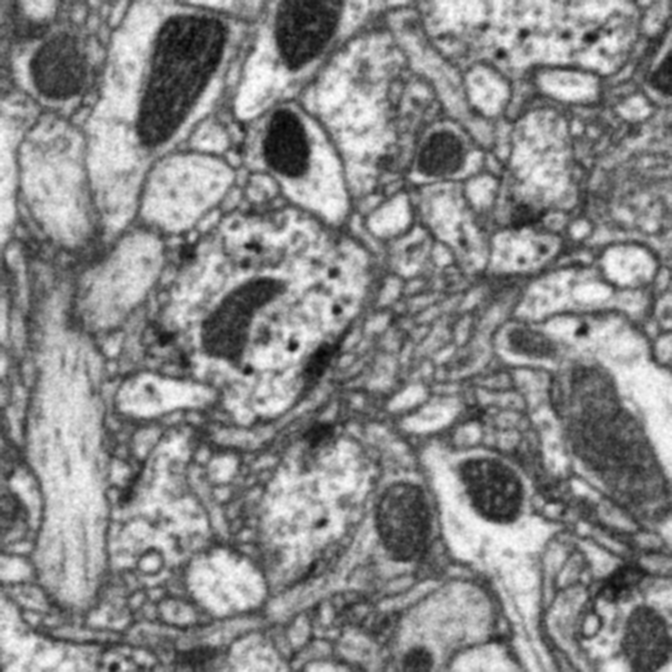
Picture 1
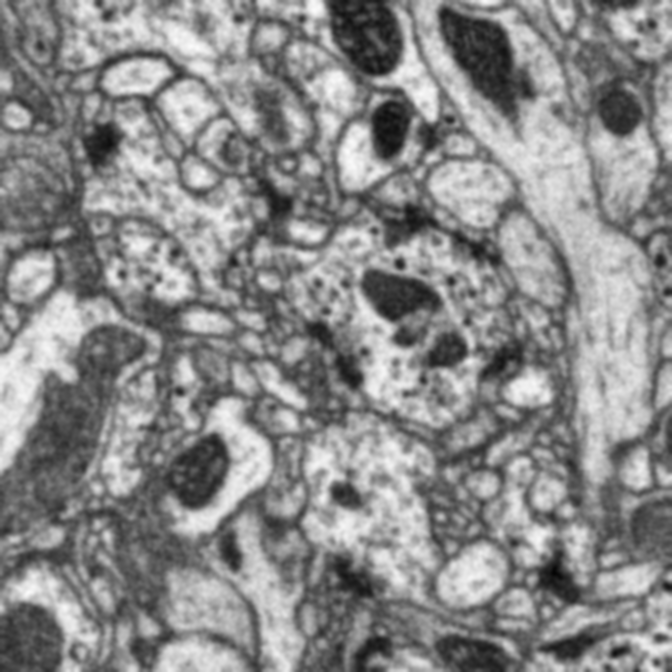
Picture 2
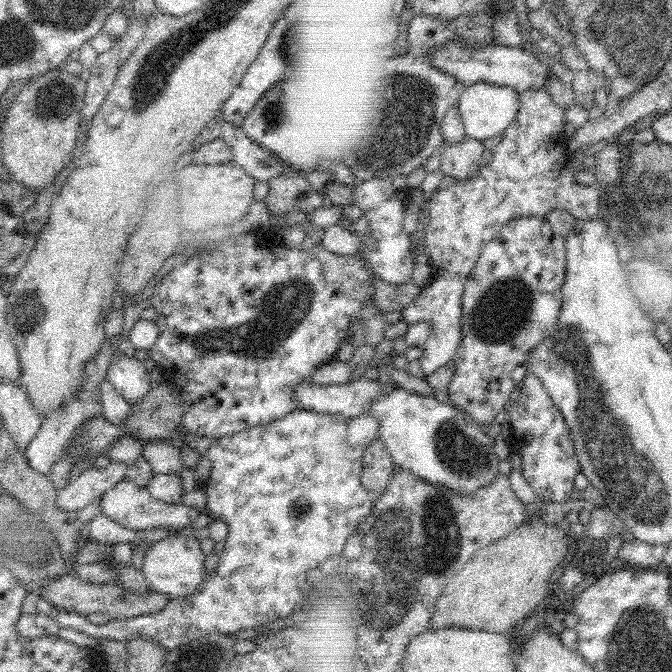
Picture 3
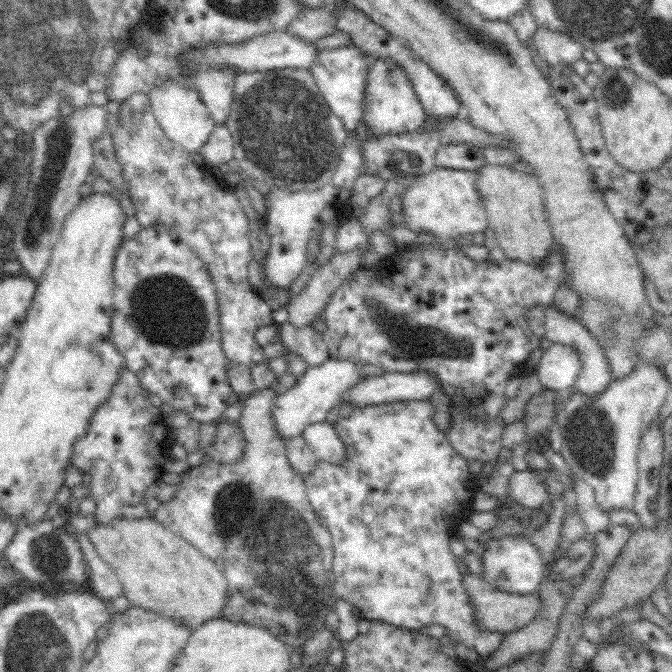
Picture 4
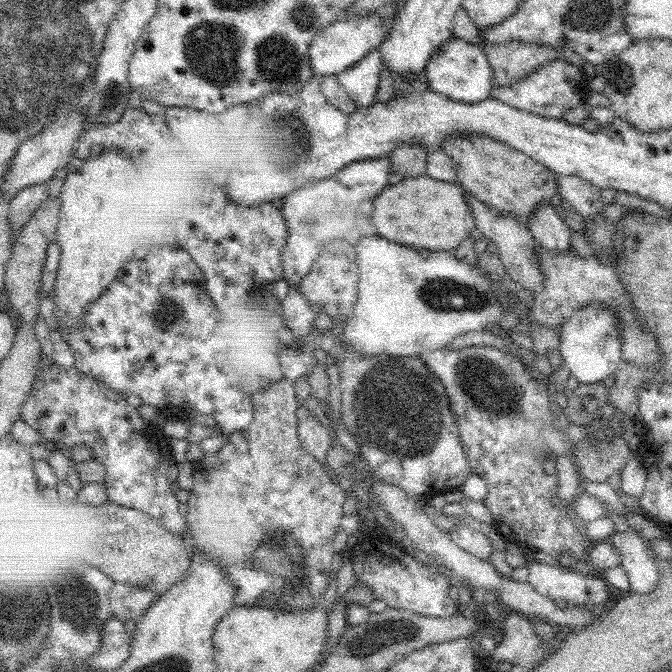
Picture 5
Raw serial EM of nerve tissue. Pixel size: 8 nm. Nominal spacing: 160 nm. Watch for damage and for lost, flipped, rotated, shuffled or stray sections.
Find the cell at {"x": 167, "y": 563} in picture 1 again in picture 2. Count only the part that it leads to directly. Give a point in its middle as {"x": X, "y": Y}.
{"x": 566, "y": 551}

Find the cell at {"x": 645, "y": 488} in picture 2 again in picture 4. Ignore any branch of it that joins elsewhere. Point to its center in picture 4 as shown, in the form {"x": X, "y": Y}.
{"x": 593, "y": 379}

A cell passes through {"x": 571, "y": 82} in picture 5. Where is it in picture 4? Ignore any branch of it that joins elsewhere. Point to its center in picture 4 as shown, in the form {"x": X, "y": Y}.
{"x": 552, "y": 46}

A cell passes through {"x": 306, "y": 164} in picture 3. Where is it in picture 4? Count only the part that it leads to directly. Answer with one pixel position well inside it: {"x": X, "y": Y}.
{"x": 389, "y": 107}

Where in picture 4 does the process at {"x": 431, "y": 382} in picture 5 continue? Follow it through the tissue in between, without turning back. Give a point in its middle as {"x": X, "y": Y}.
{"x": 394, "y": 504}

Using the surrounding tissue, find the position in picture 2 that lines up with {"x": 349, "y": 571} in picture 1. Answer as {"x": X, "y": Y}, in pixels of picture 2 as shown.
{"x": 322, "y": 571}

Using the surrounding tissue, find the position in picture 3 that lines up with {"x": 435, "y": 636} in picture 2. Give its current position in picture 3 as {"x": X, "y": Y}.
{"x": 236, "y": 636}

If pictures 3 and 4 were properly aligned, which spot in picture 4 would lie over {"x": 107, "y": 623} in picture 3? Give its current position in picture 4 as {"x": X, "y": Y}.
{"x": 564, "y": 623}

